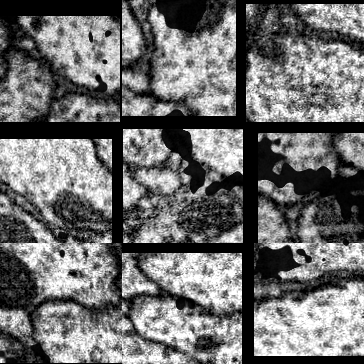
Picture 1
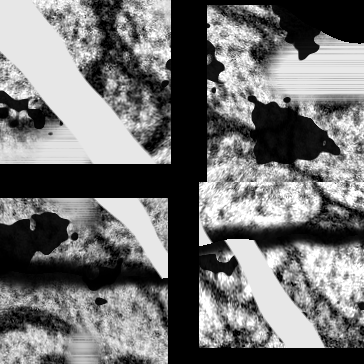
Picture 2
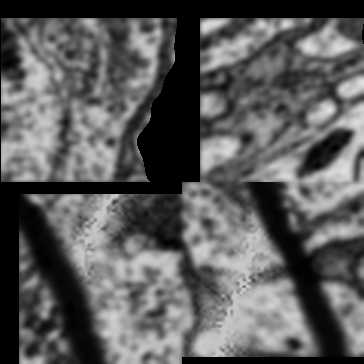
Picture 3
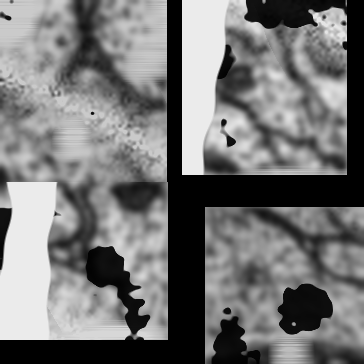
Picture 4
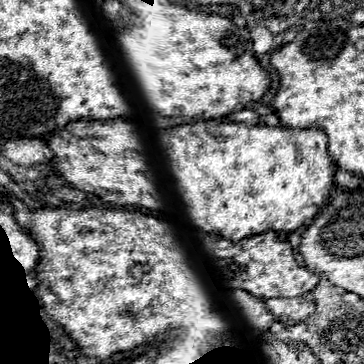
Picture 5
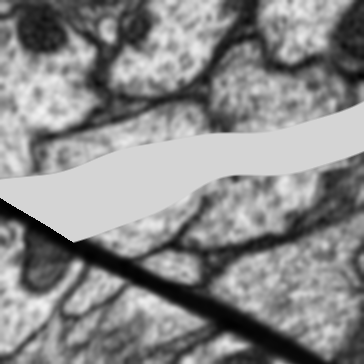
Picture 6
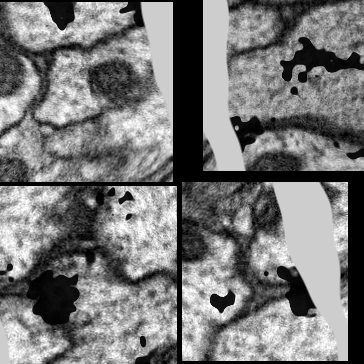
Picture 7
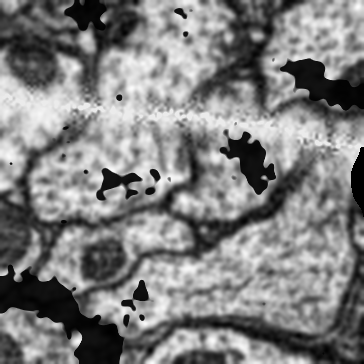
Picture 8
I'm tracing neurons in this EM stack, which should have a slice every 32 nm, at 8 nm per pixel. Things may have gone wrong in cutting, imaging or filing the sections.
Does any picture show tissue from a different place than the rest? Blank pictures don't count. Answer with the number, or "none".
3

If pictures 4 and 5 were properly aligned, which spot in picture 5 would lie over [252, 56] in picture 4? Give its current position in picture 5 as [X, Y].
[234, 247]

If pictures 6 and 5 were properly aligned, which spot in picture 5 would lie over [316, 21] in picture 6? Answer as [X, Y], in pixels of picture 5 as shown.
[76, 83]

